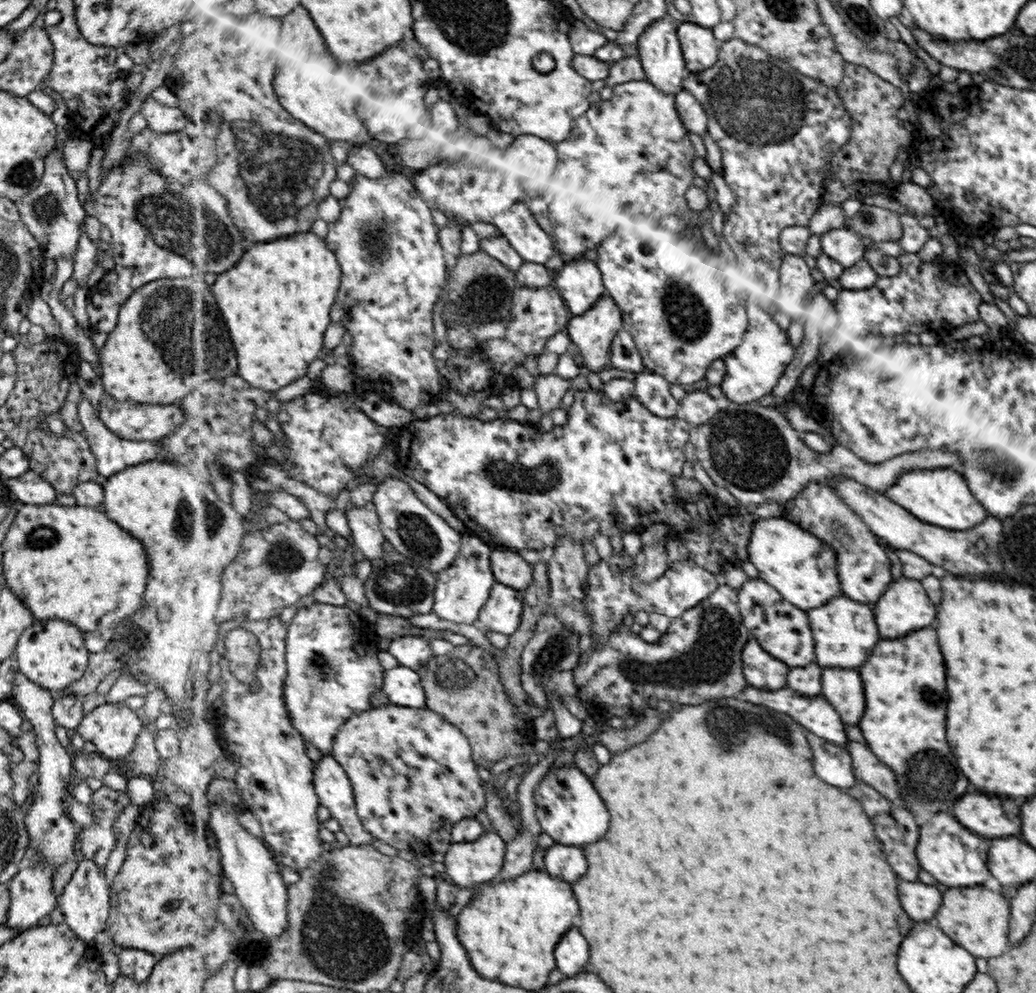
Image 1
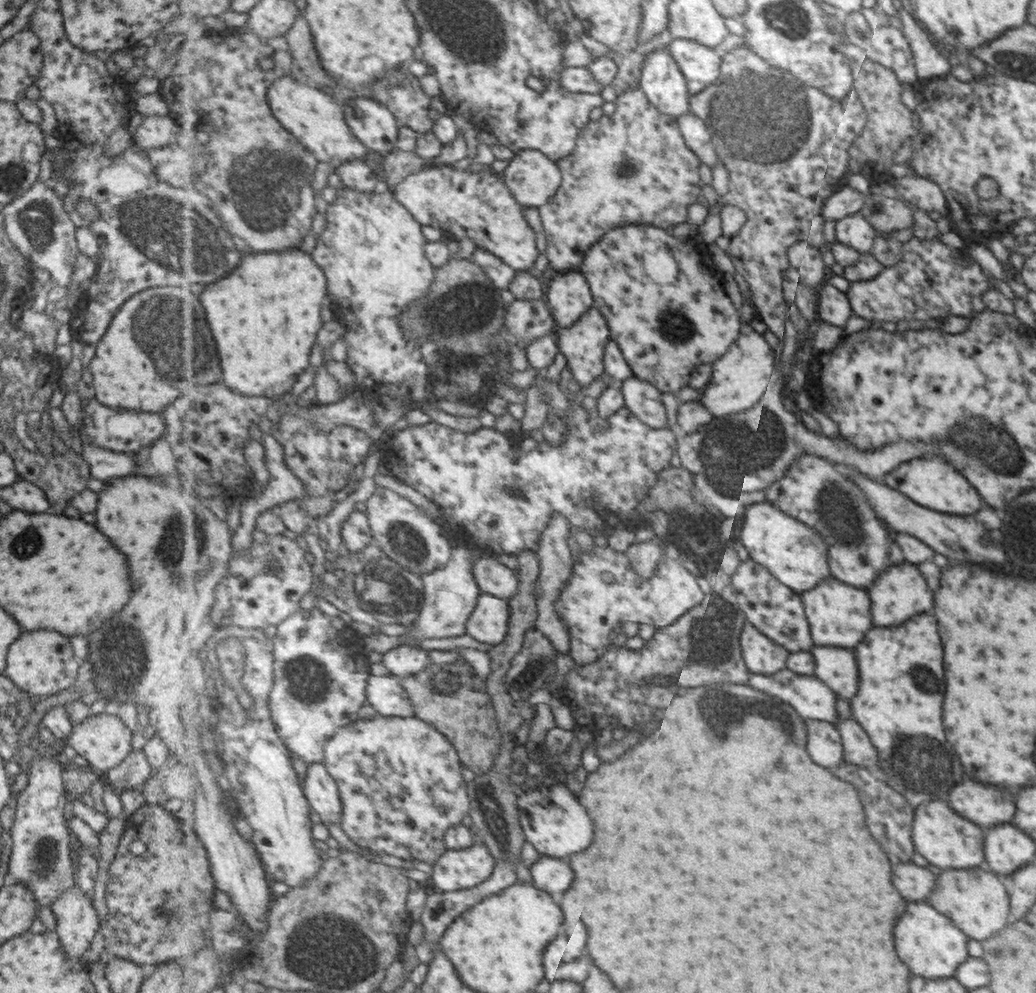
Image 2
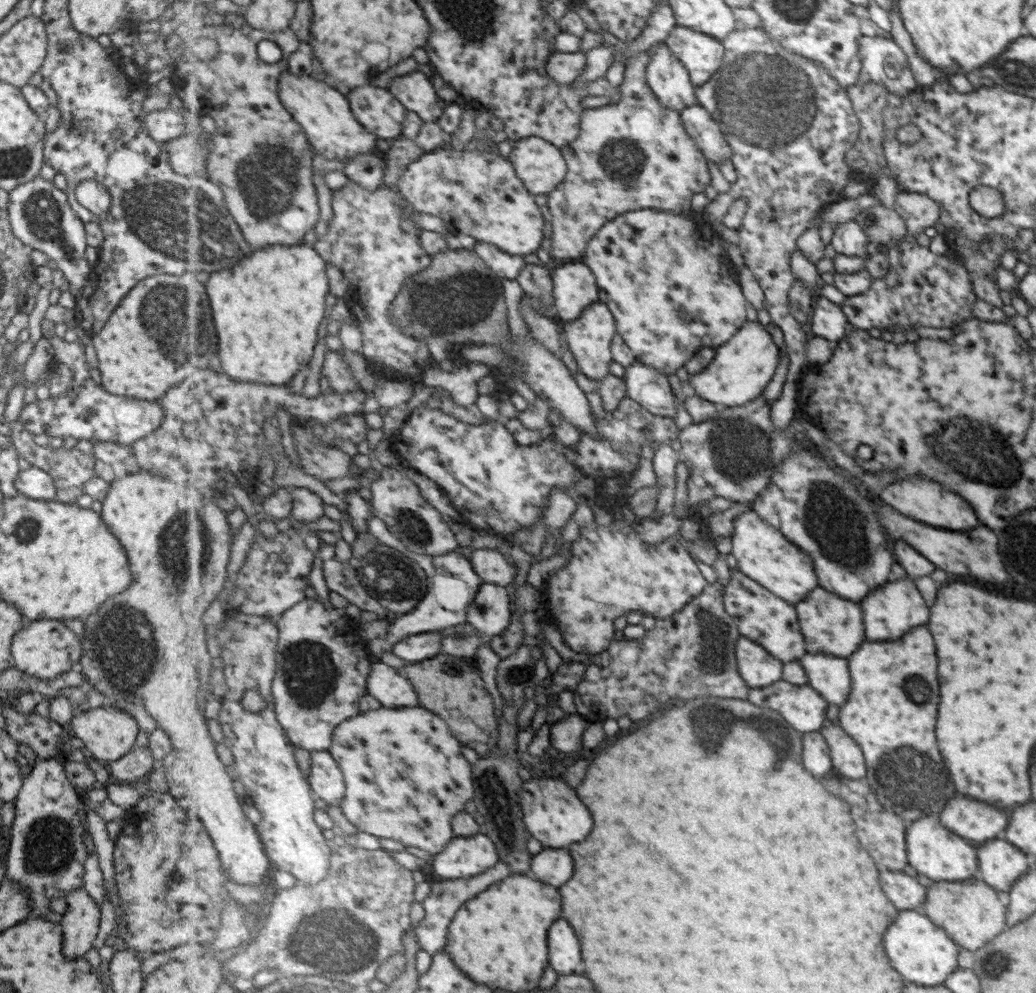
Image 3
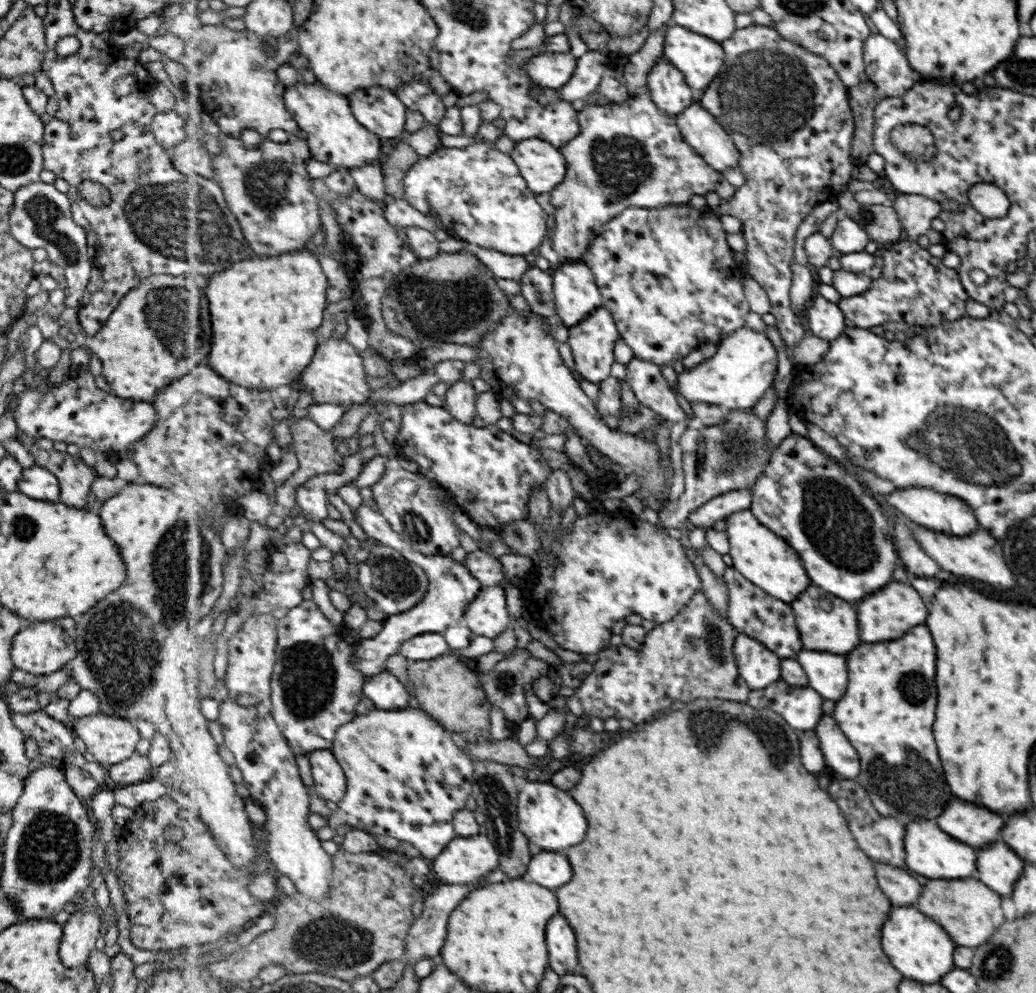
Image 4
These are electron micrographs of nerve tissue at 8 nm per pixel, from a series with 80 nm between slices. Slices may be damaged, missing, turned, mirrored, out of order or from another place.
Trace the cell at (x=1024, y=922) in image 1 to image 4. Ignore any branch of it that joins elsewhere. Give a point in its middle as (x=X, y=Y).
(x=1031, y=894)

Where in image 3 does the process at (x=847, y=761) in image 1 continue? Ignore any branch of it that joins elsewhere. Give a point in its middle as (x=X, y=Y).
(x=818, y=758)

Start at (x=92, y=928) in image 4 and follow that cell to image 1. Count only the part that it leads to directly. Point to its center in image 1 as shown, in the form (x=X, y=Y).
(x=85, y=901)

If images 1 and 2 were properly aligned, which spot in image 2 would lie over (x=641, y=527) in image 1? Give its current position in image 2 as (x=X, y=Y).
(x=631, y=536)

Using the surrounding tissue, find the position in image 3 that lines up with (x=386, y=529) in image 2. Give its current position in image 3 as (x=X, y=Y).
(x=390, y=516)

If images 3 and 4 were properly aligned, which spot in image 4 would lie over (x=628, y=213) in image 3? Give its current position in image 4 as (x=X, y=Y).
(x=628, y=213)

